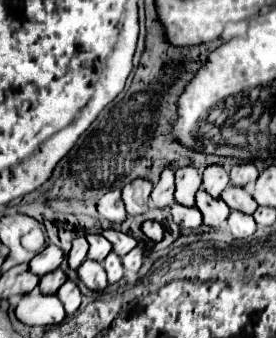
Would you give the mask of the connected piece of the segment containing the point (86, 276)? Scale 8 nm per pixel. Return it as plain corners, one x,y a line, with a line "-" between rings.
84,260
82,266
76,270
78,278
90,288
90,290
104,290
108,286
106,282
106,272
102,270
100,262
94,260

